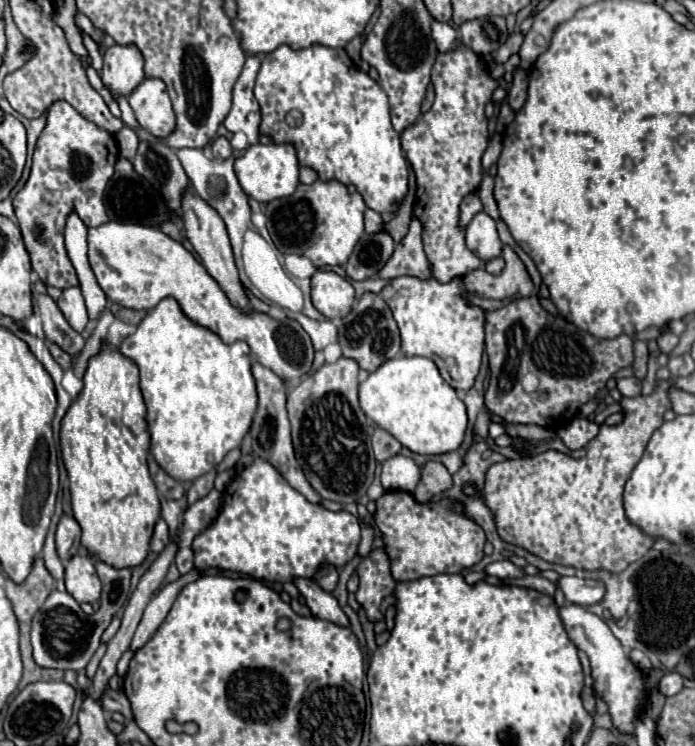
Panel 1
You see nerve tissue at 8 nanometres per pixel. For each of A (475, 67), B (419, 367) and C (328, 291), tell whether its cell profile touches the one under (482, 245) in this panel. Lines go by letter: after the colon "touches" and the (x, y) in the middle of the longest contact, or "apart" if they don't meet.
A: touches (469, 249)
B: apart
C: apart

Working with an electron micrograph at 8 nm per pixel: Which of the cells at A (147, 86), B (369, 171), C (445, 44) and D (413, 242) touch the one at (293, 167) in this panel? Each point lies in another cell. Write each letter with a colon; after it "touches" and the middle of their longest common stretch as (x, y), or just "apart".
A: apart
B: touches (293, 146)
C: apart
D: apart

